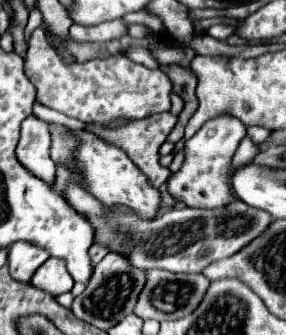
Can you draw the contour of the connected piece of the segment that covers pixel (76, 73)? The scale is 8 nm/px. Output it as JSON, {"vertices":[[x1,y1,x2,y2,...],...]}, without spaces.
{"vertices":[[37,27,31,33,29,49,27,49,27,57,25,57,25,75,37,87,37,101,41,101,43,105,47,105,51,109,65,113,67,117,79,119,83,123,103,123,105,125,105,123,111,123,117,119,145,119,149,115,163,113,163,111,171,109,173,83,161,69,149,69,149,67,133,63,131,59,121,57,121,55,111,55,107,59,91,59,85,63,77,63,77,61,67,63,47,43,45,31,41,27]]}

